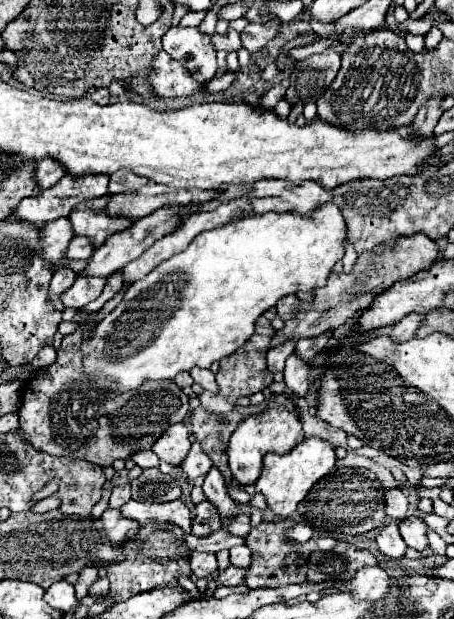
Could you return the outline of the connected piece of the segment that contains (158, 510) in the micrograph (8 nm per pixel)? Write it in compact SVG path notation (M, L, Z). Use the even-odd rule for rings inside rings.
M131 499L121 507L121 513L129 519L139 521L141 525L147 525L147 523L173 523L173 525L179 525L185 533L191 533L191 511L183 501L147 505L147 503Z

